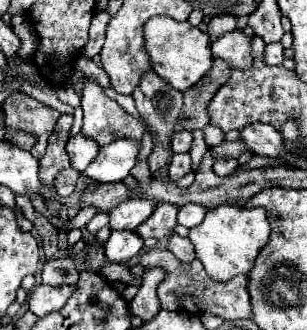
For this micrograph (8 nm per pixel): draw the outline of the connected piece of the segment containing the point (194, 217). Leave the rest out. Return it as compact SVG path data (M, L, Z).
M187 204L187 206L181 206L179 208L179 214L177 214L177 222L187 226L187 228L193 228L197 226L199 222L203 222L207 214L207 208L205 206L199 206L199 204Z

